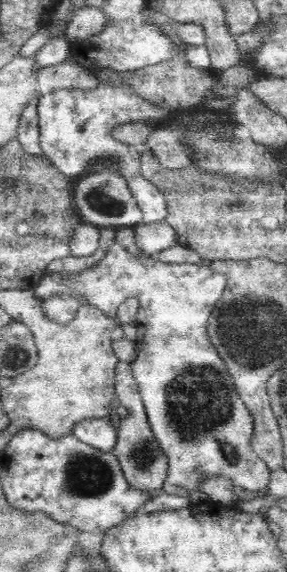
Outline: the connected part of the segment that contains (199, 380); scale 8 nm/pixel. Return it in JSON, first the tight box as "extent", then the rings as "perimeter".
{"extent":[34,241,271,501],"perimeter":[[[114,241],[112,247],[108,249],[108,253],[104,255],[104,259],[82,271],[81,274],[73,277],[71,280],[64,280],[61,275],[54,274],[52,276],[43,277],[40,283],[35,287],[34,294],[40,299],[50,297],[56,294],[66,294],[74,296],[81,304],[87,302],[87,304],[92,304],[96,306],[100,311],[110,315],[110,299],[126,299],[128,297],[138,298],[138,315],[136,315],[136,325],[137,325],[137,339],[135,341],[136,348],[138,350],[138,355],[135,361],[131,364],[131,369],[135,377],[135,381],[139,386],[139,393],[141,394],[141,399],[145,405],[145,410],[148,417],[148,422],[150,423],[150,430],[154,434],[155,440],[161,445],[162,451],[166,454],[167,460],[169,461],[169,468],[167,469],[167,478],[164,482],[164,486],[161,488],[162,493],[174,496],[182,496],[188,498],[188,500],[194,501],[199,500],[199,486],[202,481],[210,479],[210,477],[229,477],[232,483],[236,487],[242,488],[246,492],[251,492],[252,495],[257,495],[260,491],[264,491],[269,485],[269,479],[271,476],[271,469],[267,466],[267,463],[256,453],[251,446],[251,439],[254,430],[254,419],[251,415],[250,410],[246,407],[246,404],[240,399],[234,383],[232,383],[232,377],[224,365],[224,361],[220,359],[218,351],[214,349],[210,339],[208,339],[208,319],[214,311],[214,305],[218,303],[218,299],[222,297],[224,289],[226,289],[226,283],[228,278],[224,274],[216,273],[207,262],[203,263],[164,263],[156,258],[156,256],[148,256],[143,254],[142,257],[137,257],[131,251],[128,251],[120,242]]]}

